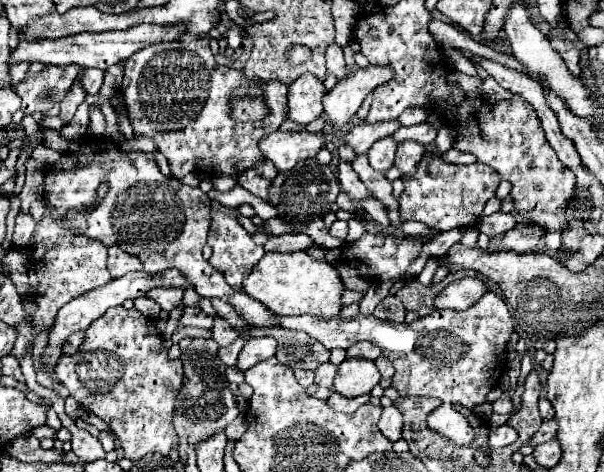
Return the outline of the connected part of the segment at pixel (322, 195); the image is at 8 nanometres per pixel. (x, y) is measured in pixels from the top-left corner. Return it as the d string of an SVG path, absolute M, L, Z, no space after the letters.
M316 160L298 162L294 170L278 172L278 176L272 180L268 190L268 202L278 210L278 218L290 228L292 234L308 234L316 246L320 248L338 248L342 242L332 238L324 226L324 216L330 212L332 204L336 202L336 196L340 192L340 184L330 170L330 166L320 164Z

